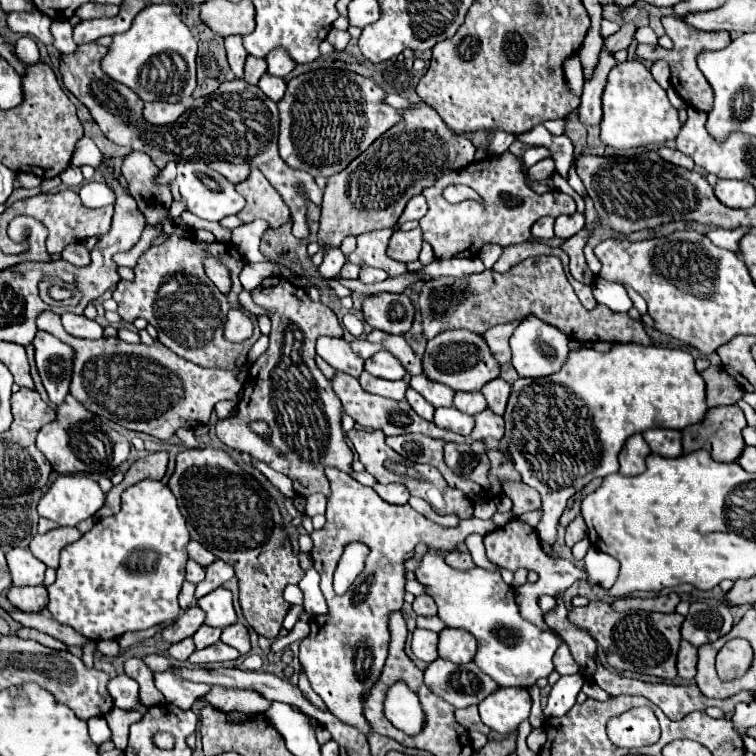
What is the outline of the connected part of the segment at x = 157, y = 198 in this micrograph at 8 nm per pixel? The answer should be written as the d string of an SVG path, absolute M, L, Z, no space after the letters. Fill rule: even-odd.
M130 152L124 158L121 173L128 183L132 198L138 202L140 212L146 218L148 226L168 224L168 210L172 204L170 184L156 184L160 168L144 152Z

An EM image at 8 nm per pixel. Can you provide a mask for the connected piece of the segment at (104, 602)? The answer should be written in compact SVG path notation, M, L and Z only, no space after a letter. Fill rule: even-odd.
M142 480L126 488L118 514L96 520L90 532L62 550L56 582L48 588L50 614L94 642L176 620L188 542L186 520L168 484Z

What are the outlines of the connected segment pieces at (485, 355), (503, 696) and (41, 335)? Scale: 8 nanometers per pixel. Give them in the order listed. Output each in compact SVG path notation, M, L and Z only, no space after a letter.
M458 328L458 330L446 330L432 338L426 346L424 352L424 374L428 378L442 382L450 386L452 390L462 390L462 392L476 392L480 390L486 382L494 380L500 376L500 364L496 362L494 354L490 352L486 340L482 334Z
M500 688L480 702L482 722L498 734L508 734L518 728L520 722L528 720L532 698L526 688Z
M38 330L34 338L36 366L52 404L60 404L72 378L72 348L48 332Z

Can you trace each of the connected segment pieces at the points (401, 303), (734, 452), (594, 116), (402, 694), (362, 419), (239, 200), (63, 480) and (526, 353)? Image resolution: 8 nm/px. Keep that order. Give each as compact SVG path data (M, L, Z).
M374 294L364 300L366 322L388 334L406 334L414 322L414 306L406 294Z
M718 406L710 408L708 416L704 422L688 426L682 430L682 442L684 442L684 452L694 452L694 450L708 450L710 456L716 462L736 462L746 448L742 440L742 430L746 426L744 412L738 406Z
M602 48L600 54L598 54L598 64L594 68L592 78L584 80L584 86L582 86L582 104L576 110L578 120L584 122L586 126L600 124L600 120L602 120L602 92L604 92L604 86L606 86L608 72L614 66L616 66L614 56L606 48Z
M404 680L394 682L386 690L384 698L384 716L392 726L396 726L400 732L408 734L410 738L420 734L424 728L424 710L420 706L420 700L414 690Z
M336 374L336 378L332 380L332 388L334 392L340 396L342 400L342 406L344 406L344 412L350 414L360 426L364 428L372 428L372 430L382 430L386 436L396 436L396 434L408 434L408 432L422 432L426 436L432 436L432 438L442 438L446 442L464 442L464 438L460 434L454 434L450 430L442 430L438 428L434 422L428 422L424 418L420 418L410 406L406 400L402 402L396 402L396 400L390 400L390 398L384 398L384 396L376 396L376 394L370 394L366 392L358 378L354 376L348 376L348 374Z
M182 162L182 164L178 164L176 182L180 186L182 198L188 204L188 212L192 212L192 214L196 214L198 218L204 218L204 220L220 222L226 216L238 214L246 204L246 200L236 192L234 184L228 182L222 174L210 170L204 162Z
M74 474L58 476L56 482L42 494L38 502L38 514L50 518L60 526L76 526L78 522L94 516L106 500L98 482Z
M528 316L512 334L510 348L512 348L512 364L520 378L544 378L556 374L566 358L568 358L568 336L562 334L558 328L542 322L536 316Z

